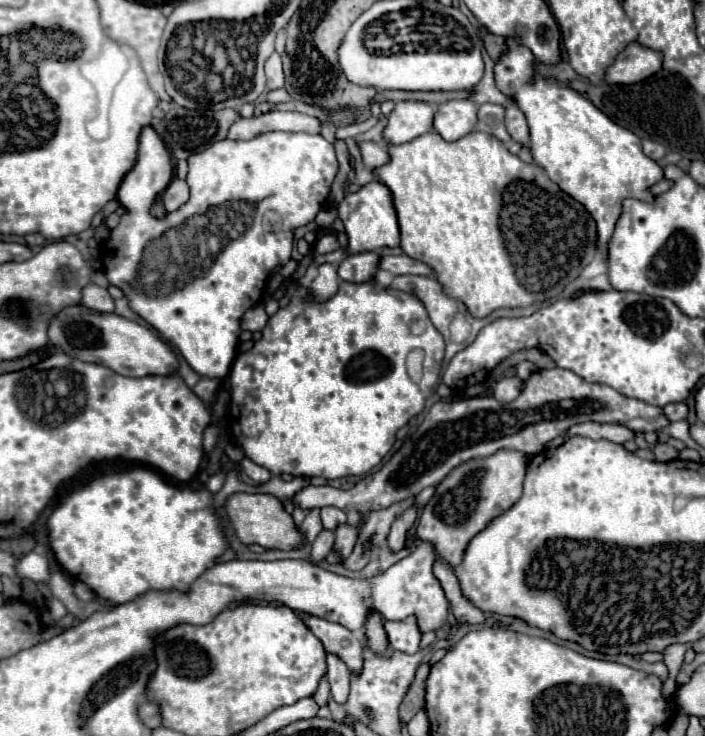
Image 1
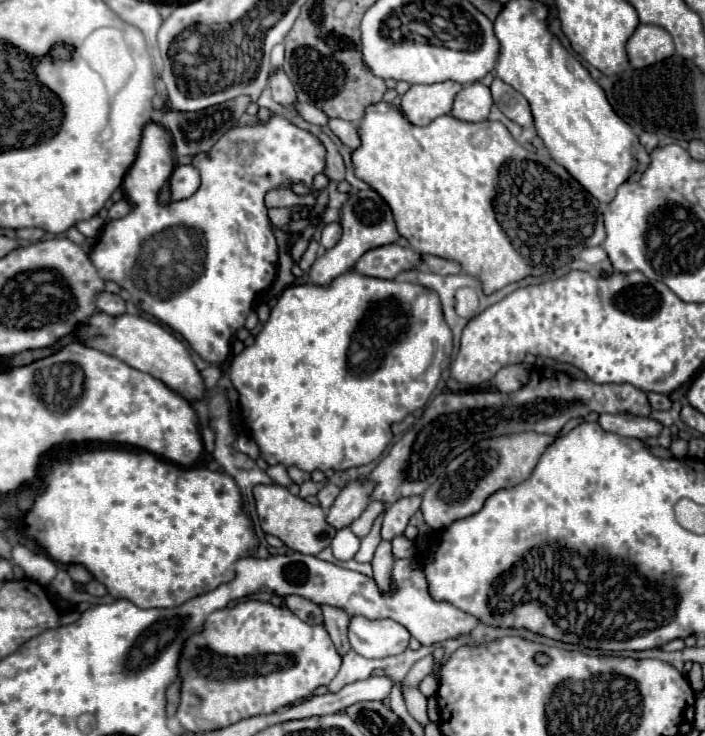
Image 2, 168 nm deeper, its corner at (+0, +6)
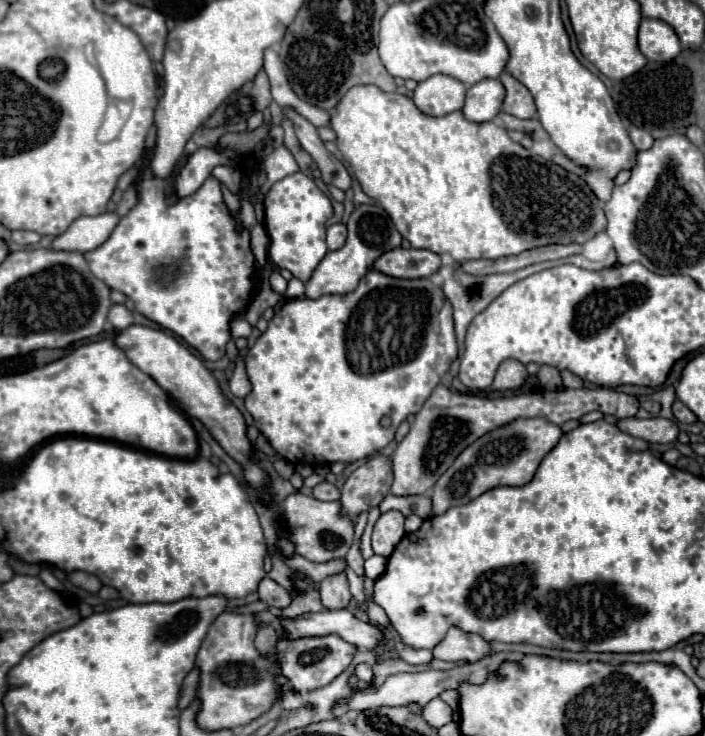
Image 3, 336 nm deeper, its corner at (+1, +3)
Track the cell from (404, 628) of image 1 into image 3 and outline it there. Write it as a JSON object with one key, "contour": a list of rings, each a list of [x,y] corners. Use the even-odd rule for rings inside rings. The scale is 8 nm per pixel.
{"contour":[[[326,610],[318,614],[308,612],[296,618],[282,618],[280,622],[284,628],[284,638],[288,640],[338,634],[362,650],[372,650],[384,640],[376,626],[358,620],[350,610]]]}

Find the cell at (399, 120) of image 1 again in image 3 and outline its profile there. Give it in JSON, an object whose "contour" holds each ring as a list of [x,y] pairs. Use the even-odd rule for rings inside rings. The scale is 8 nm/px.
{"contour":[[[434,74],[418,84],[412,98],[424,114],[446,116],[464,106],[466,86],[452,76]]]}

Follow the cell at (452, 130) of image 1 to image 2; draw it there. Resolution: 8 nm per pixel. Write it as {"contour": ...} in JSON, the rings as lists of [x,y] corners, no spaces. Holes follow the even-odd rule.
{"contour":[[[471,83],[457,93],[451,115],[467,123],[479,123],[487,119],[491,105],[493,105],[493,99],[491,99],[489,87],[481,83]]]}

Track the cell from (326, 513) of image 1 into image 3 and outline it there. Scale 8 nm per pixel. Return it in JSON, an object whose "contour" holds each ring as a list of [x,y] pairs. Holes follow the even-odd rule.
{"contour":[[[320,482],[314,486],[312,494],[318,498],[318,500],[326,500],[326,502],[332,502],[332,500],[338,500],[340,498],[340,490],[330,484],[330,482]]]}

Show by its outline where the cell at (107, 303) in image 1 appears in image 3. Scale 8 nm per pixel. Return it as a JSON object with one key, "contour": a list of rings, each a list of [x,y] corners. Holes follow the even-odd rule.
{"contour":[[[114,304],[114,306],[110,308],[108,322],[110,322],[116,330],[126,330],[128,326],[134,324],[134,316],[132,316],[132,312],[130,312],[126,306],[122,306],[122,304]]]}

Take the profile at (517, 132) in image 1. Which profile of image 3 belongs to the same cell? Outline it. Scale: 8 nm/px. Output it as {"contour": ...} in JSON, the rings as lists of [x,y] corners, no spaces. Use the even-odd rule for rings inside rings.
{"contour":[[[502,72],[500,80],[506,86],[506,98],[504,98],[502,110],[512,116],[518,116],[518,118],[534,118],[536,104],[534,104],[530,90],[522,82],[512,78],[512,74],[508,74],[508,72]]]}

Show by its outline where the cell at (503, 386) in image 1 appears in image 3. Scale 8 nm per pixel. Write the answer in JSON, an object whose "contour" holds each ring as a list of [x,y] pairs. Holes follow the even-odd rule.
{"contour":[[[504,360],[498,366],[492,390],[514,390],[514,388],[520,388],[526,378],[528,378],[528,372],[526,372],[526,366],[522,362]]]}

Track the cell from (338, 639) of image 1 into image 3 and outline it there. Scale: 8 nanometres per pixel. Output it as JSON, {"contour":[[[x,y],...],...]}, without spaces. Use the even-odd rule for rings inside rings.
{"contour":[[[264,576],[260,580],[260,584],[258,584],[258,596],[268,606],[276,606],[276,608],[286,608],[292,602],[292,596],[280,584],[270,580],[268,576]]]}

